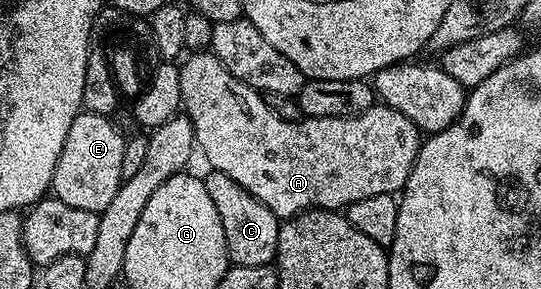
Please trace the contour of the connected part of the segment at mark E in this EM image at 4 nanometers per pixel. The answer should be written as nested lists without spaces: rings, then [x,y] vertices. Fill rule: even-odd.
[[[81,111],[70,123],[70,132],[66,134],[66,143],[62,143],[62,155],[54,167],[54,179],[51,192],[62,203],[78,207],[78,211],[101,213],[110,199],[120,189],[122,175],[122,155],[126,138],[114,129],[109,116]]]

